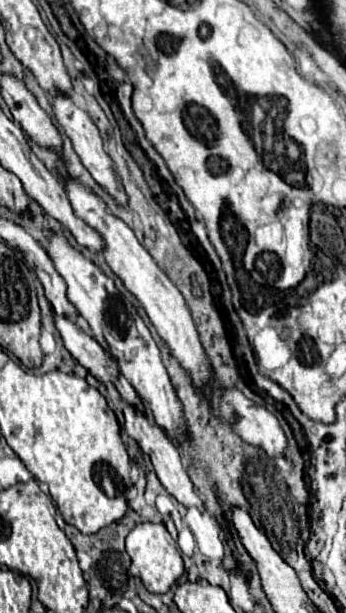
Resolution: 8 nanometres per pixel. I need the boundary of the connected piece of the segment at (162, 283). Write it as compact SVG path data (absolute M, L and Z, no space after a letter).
M63 178L63 186L65 192L69 196L69 202L73 206L73 212L77 218L81 218L87 226L91 226L95 232L99 232L105 240L105 250L101 252L107 260L107 264L111 266L111 270L123 280L125 288L137 296L137 300L143 304L149 320L153 322L153 326L157 328L159 336L167 342L167 346L171 348L171 354L179 360L179 364L191 372L193 384L197 390L205 390L205 384L211 380L211 368L207 364L195 322L189 314L189 308L181 296L181 292L177 290L177 286L167 278L167 274L157 266L157 262L151 258L151 254L139 244L139 240L135 238L133 230L117 216L113 216L105 204L105 200L101 196L97 196L95 192L91 192L79 178Z

